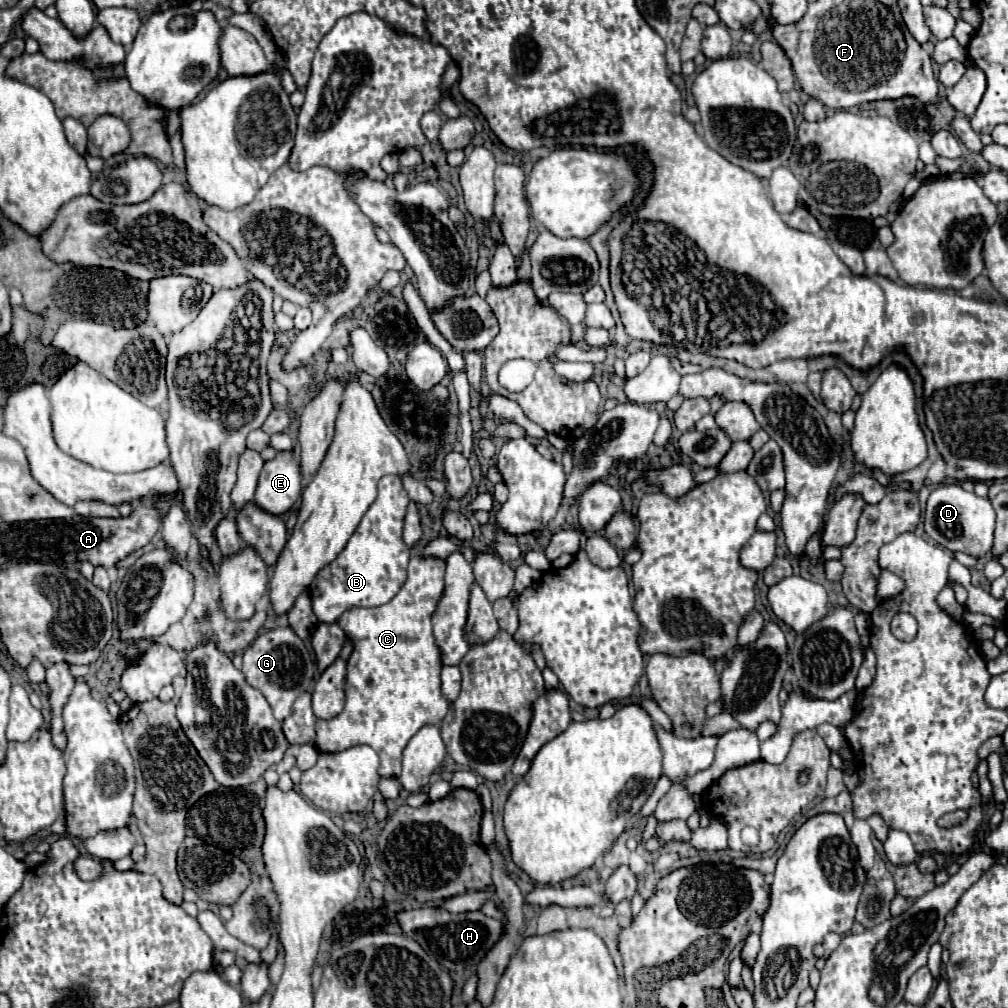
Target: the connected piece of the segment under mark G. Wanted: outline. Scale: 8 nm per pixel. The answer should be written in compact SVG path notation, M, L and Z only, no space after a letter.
M274 628L262 632L242 654L242 674L246 682L264 694L274 718L280 722L292 712L294 700L312 688L314 672L316 668L310 660L310 652L292 628Z

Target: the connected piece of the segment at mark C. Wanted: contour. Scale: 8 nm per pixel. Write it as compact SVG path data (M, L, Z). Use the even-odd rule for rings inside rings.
M414 556L408 566L408 580L400 592L387 604L372 608L354 607L346 610L338 624L354 644L354 652L348 658L346 676L346 704L340 714L330 720L316 720L316 748L320 752L340 752L352 746L372 746L380 756L380 776L400 776L400 754L408 740L428 724L440 724L450 708L450 702L442 694L440 670L442 652L432 632L432 614L444 594L446 562L438 558Z

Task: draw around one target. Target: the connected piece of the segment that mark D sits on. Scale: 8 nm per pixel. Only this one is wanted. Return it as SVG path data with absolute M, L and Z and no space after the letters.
M942 484L932 490L922 520L926 534L948 550L958 550L972 558L982 558L992 548L994 508L988 498L978 498L974 492L966 492L960 484Z

